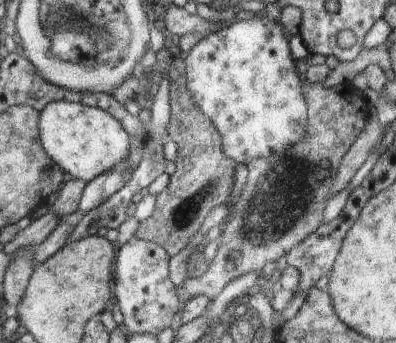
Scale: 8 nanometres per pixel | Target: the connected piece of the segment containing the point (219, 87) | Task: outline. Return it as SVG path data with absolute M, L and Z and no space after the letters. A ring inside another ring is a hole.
M251 18L229 22L218 32L201 39L187 56L187 80L190 91L202 112L213 121L221 134L223 152L236 163L246 164L259 156L283 152L299 144L306 135L306 98L301 96L301 80L295 72L295 62L289 52L289 42L283 36L282 25L271 18Z

